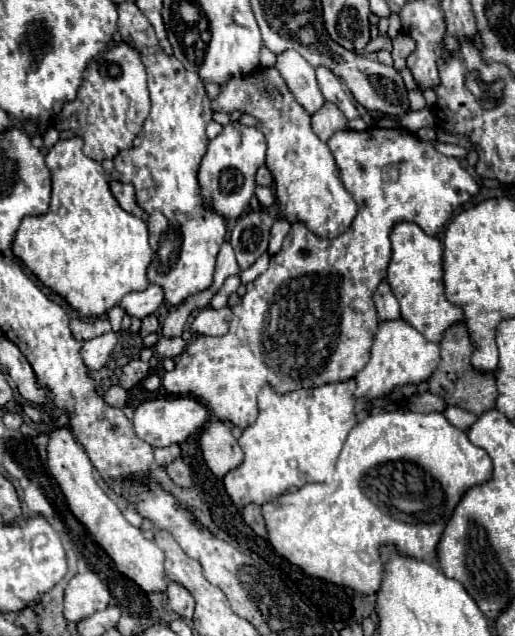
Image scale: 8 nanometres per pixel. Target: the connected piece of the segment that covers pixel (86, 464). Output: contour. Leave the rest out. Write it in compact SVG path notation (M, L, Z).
M54 428L48 440L48 472L58 482L60 490L66 496L66 502L72 514L86 526L92 538L104 548L104 552L112 558L116 568L134 580L144 592L164 592L166 576L164 576L164 552L152 542L146 540L140 528L134 528L120 512L116 502L100 488L94 480L94 466L84 452L84 448L76 442L70 428Z

